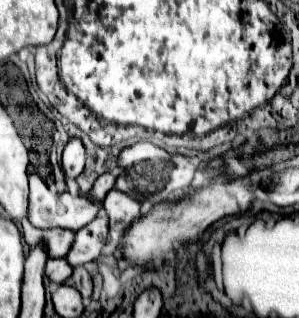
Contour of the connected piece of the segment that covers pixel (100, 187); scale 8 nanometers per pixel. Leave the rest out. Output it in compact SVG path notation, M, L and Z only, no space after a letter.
M106 172L106 174L102 174L96 182L94 182L94 198L96 200L102 200L112 188L114 188L114 184L116 184L116 176L114 174L110 174L110 172Z

